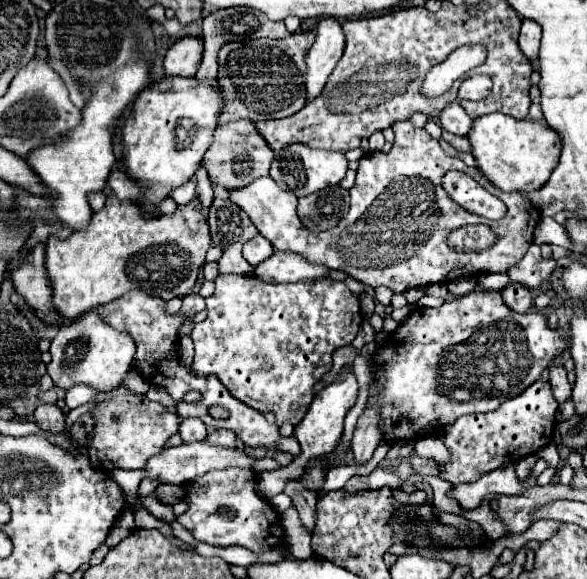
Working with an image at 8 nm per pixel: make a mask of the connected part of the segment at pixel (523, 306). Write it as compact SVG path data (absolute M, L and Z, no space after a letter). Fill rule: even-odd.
M508 284L508 288L502 290L502 298L510 310L520 312L520 314L528 312L528 308L532 304L532 294L522 284Z

